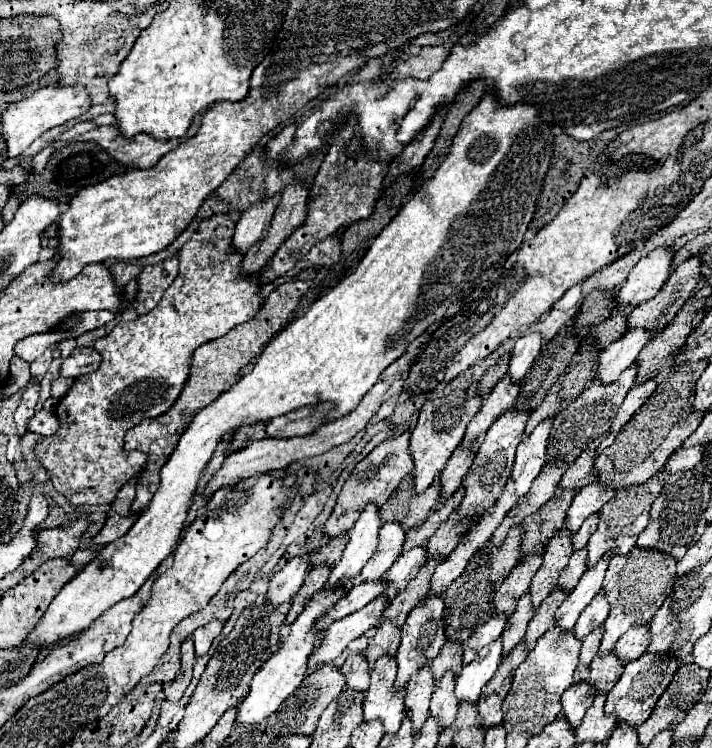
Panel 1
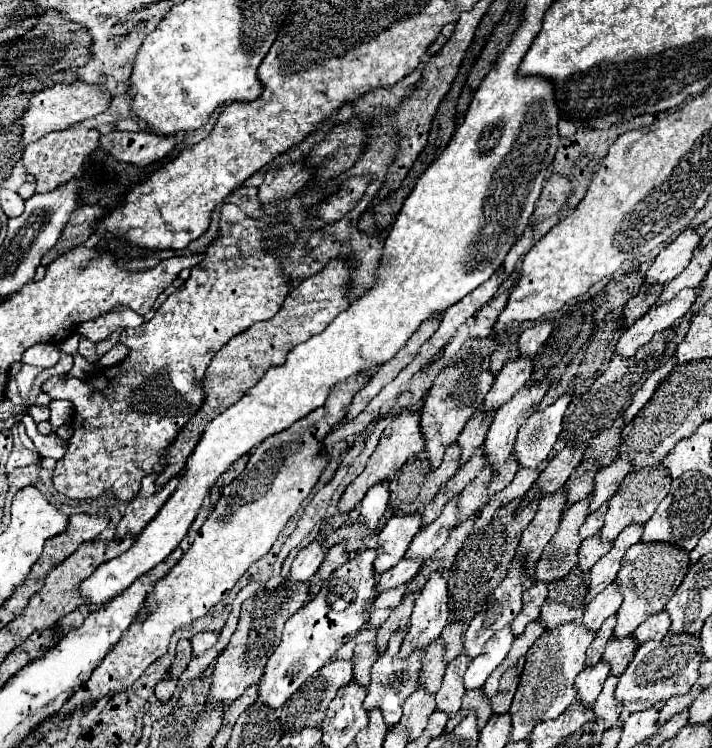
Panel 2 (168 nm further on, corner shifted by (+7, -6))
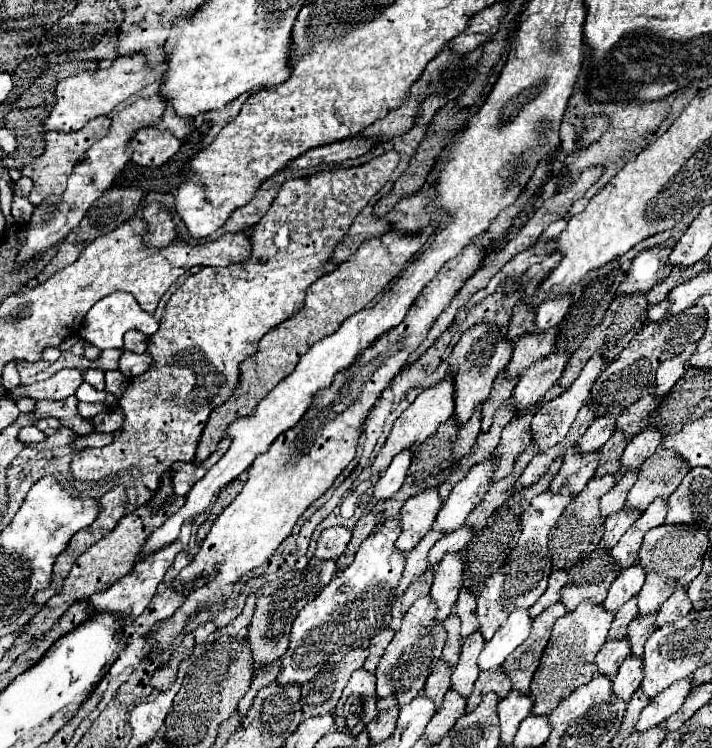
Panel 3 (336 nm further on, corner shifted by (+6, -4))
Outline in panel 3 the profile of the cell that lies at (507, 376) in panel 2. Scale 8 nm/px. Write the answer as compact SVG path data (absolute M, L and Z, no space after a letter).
M550 328L546 332L526 334L520 340L516 340L514 354L512 354L512 360L508 364L508 374L518 376L532 362L536 362L540 358L546 358L554 350L556 334L558 334L558 328Z

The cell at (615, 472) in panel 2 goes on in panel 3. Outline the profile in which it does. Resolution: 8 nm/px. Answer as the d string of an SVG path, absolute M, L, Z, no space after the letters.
M644 428L640 434L636 434L622 454L622 470L634 470L638 468L646 458L650 458L658 444L662 442L662 432L658 428Z

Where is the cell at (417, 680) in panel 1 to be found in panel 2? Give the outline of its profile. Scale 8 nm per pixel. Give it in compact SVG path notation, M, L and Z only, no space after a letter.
M433 642L425 648L425 654L421 658L419 686L425 686L427 694L435 694L439 690L447 668L447 664L441 662L441 650L443 650L443 642Z

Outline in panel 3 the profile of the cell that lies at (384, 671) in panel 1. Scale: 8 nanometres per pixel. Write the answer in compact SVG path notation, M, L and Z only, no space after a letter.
M422 596L418 598L410 610L404 614L402 618L402 628L396 632L396 636L392 638L392 642L388 644L378 670L376 670L376 694L378 698L386 698L390 694L394 694L400 702L400 706L408 704L426 684L426 678L430 676L434 664L440 660L444 642L446 642L446 630L442 626L442 622L436 622L436 602L432 600L432 596Z

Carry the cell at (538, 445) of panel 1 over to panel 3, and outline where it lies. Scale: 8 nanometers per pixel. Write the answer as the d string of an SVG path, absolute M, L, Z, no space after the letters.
M594 354L594 356L586 362L586 366L582 368L582 372L580 372L580 376L574 380L574 384L572 384L562 396L558 396L558 398L546 402L546 404L542 406L542 410L534 416L534 420L532 420L532 432L534 432L534 442L536 442L536 446L538 446L540 452L546 450L546 448L550 448L550 446L554 446L554 444L558 444L558 442L568 434L570 424L576 420L576 414L580 412L580 408L584 406L586 398L590 396L590 390L592 390L596 378L602 374L602 370L604 370L608 364L610 364L610 360L608 360L606 356Z

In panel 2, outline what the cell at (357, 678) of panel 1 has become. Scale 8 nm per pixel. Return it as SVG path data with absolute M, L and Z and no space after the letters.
M373 642L355 646L351 662L353 662L353 668L355 668L355 670L353 670L353 680L355 680L359 686L367 686L367 684L369 684L369 670L371 670L371 666L375 664L377 656L379 656L379 654L377 654Z

